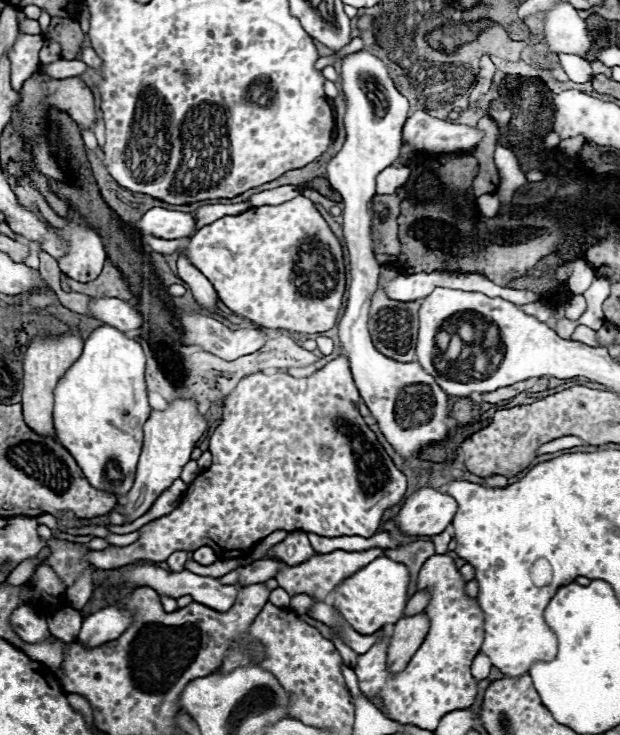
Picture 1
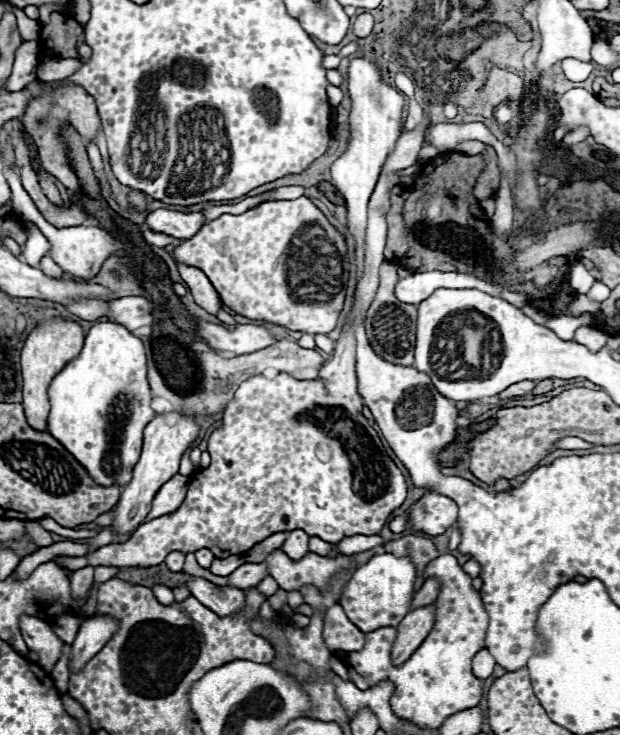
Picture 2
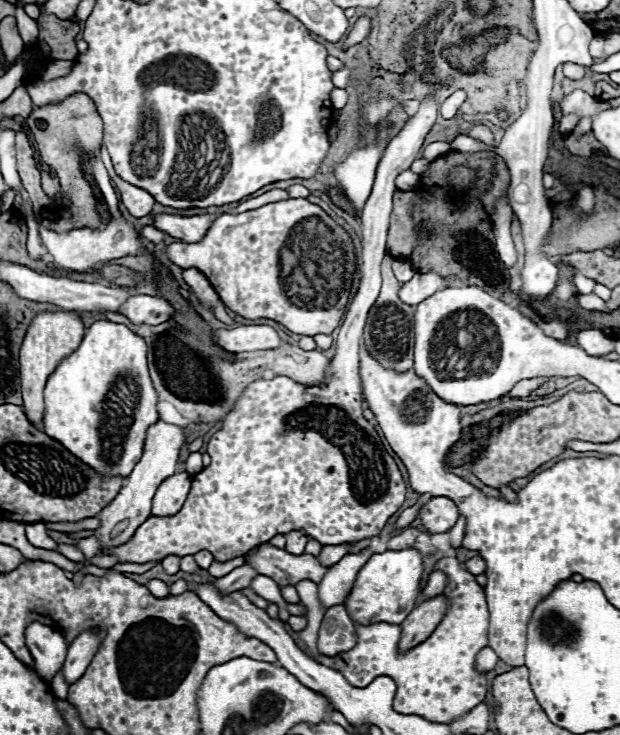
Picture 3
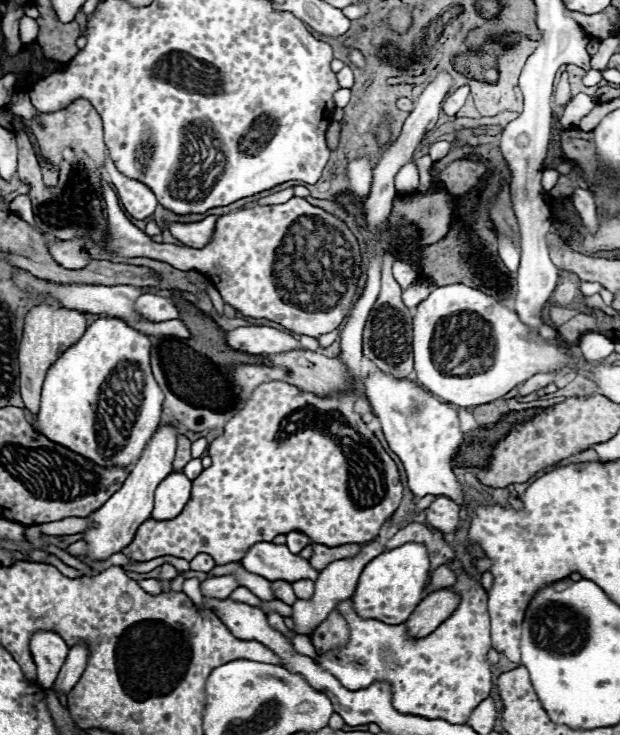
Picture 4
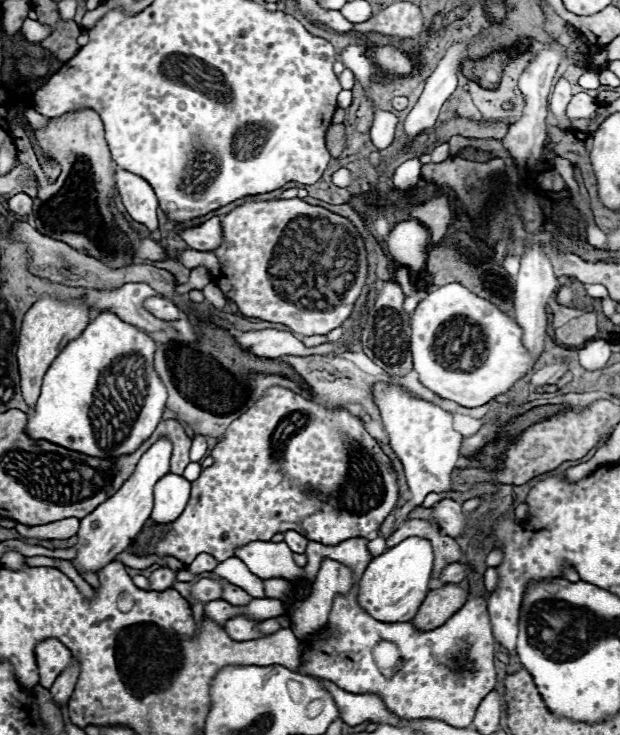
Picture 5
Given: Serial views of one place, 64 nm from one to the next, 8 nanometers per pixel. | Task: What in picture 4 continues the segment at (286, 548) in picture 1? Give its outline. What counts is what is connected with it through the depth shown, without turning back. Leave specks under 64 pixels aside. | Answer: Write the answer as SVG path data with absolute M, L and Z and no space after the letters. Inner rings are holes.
M290 532L290 534L286 534L286 546L290 548L290 552L292 554L300 554L308 544L310 544L310 538L306 538L304 534L300 534L300 532Z

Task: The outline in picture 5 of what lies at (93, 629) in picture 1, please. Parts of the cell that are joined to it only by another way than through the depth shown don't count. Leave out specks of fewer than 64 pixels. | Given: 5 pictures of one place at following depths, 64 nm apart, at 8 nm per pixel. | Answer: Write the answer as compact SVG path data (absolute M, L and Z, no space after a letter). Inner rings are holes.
M74 660L72 666L70 666L66 672L62 672L62 674L56 678L56 682L52 684L50 694L52 694L52 700L54 700L54 704L56 704L58 708L62 708L62 706L70 700L70 694L74 692L78 674L80 674L80 666L78 666L78 662Z

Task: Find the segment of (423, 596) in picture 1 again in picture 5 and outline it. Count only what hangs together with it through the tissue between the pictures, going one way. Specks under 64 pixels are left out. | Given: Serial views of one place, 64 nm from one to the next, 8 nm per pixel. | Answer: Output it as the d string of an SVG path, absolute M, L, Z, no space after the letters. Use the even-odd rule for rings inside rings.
M456 562L456 564L450 564L450 566L442 572L440 580L442 580L442 582L462 582L462 580L468 576L470 570L472 570L472 566L466 566L466 564Z

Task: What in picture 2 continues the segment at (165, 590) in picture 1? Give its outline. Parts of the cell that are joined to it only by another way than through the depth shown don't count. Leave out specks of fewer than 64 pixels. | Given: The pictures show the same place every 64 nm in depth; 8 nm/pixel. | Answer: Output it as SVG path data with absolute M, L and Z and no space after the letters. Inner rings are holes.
M192 576L190 580L184 582L190 592L210 610L214 610L218 616L230 616L230 614L240 614L246 606L246 596L244 590L238 588L220 588L204 578Z

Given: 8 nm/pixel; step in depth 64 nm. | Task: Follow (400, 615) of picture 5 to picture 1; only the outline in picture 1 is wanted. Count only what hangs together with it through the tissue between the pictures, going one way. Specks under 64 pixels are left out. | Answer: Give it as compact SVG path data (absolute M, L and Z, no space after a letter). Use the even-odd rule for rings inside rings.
M380 556L354 572L334 590L334 606L346 618L346 622L360 634L374 634L384 626L396 624L404 616L404 608L408 602L408 584L410 570L406 564Z

